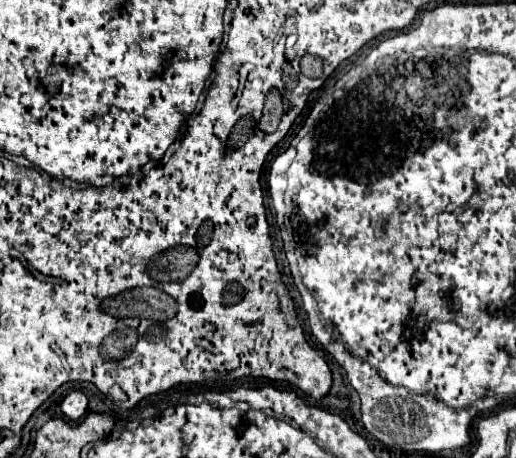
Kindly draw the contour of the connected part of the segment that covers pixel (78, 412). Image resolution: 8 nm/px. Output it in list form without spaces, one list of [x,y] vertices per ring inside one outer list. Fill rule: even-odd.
[[[71,390],[61,402],[61,410],[69,420],[79,420],[87,412],[87,396],[81,390]]]

